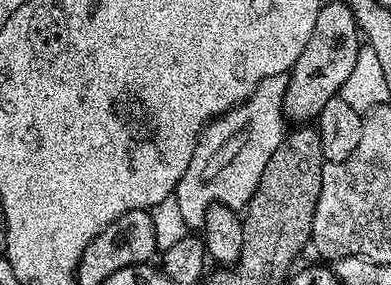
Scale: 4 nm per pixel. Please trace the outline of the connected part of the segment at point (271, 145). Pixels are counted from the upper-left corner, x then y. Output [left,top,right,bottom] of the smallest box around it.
[176,74,290,228]

